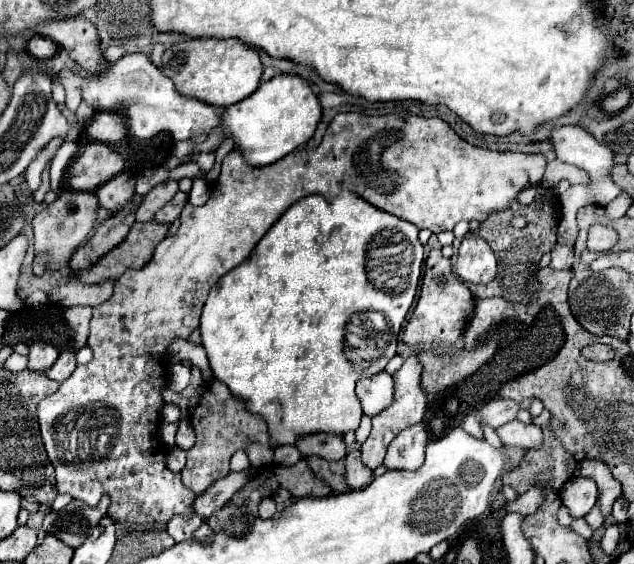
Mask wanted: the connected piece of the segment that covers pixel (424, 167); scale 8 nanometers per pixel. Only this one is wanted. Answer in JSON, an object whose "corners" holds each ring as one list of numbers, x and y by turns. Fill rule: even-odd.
{"corners":[[339,113,335,115,335,119,329,123,327,131,325,131,325,137,323,141,313,147,313,149,297,149,293,153,289,153,287,157,283,157,281,161,277,163,271,163,271,165,265,165,265,167,249,167,245,161,243,161,243,155,239,151,231,151,225,161,223,161,223,169,221,169,221,175,217,181,217,187,211,191,211,197,205,205,201,207,193,207,193,205,185,205,183,211,181,211,181,225,177,229,177,233,171,237,165,237,155,253,153,253,153,259,141,267,141,269,127,269,115,283,115,291,111,295,111,299,107,299,105,303,93,307,93,317,91,317,91,333,89,333,89,347,93,349,93,359,87,363,87,365,77,365,75,371,71,373,69,379,65,379,59,389,41,399,39,405,37,405,37,415,39,415,39,427,41,427,41,437,43,437,43,443,45,443,45,449,47,449,47,455,49,455,49,461,53,463,55,467,55,477,57,477,57,491,59,493,69,493,73,499,79,499,79,501,99,501,101,495,109,495,111,497,111,505,109,505,109,517,113,517,115,521,123,523,123,525,131,525,131,523,149,523,149,521,157,521,157,523,167,523,173,515,177,513,183,513,183,515,189,515,193,513,193,499,195,499,195,493,191,489,187,489,183,483,181,483,181,475,179,473,173,473,167,469,165,465,165,455,157,455,161,451,161,441,157,439,157,431,159,431,159,425,151,425,151,423,157,423,159,421,159,411,163,407,163,399,161,399,161,387,165,385,165,373,167,373,167,361,161,359,165,355,165,349,169,347,169,343,173,341,173,337,183,337,187,339,197,327,199,327,199,315,201,315,201,309,205,305,205,299,211,291,211,287,227,273,231,271,233,267,237,267,239,263,243,263,253,247,257,245,257,241,267,233,267,229,273,225,273,221,277,221,277,217,289,207,293,205,295,201,299,201,301,197,305,195,311,195,311,193,317,193,317,195,323,195,325,199,333,199,337,195,337,185,339,187,345,187,353,193,357,193,359,197,363,197,365,201,369,201,371,205,399,217,399,219,405,219,409,223,415,223,419,229,429,229,431,233,441,233,441,231,451,231,459,221,479,221,483,223,491,213,495,211,503,211,505,207,509,207,521,191,529,189,529,187,541,187,543,185,543,175,545,175,545,169,547,169,547,161,543,155,525,155,525,153,513,153,513,151,491,151,491,149,481,149,481,147,473,147,469,143,465,143,443,119,439,117,431,117,431,119,425,119,425,117,417,117,417,115,411,115,411,113,393,113,393,115,385,115,385,117,367,117,367,115,359,115,359,113]]}

